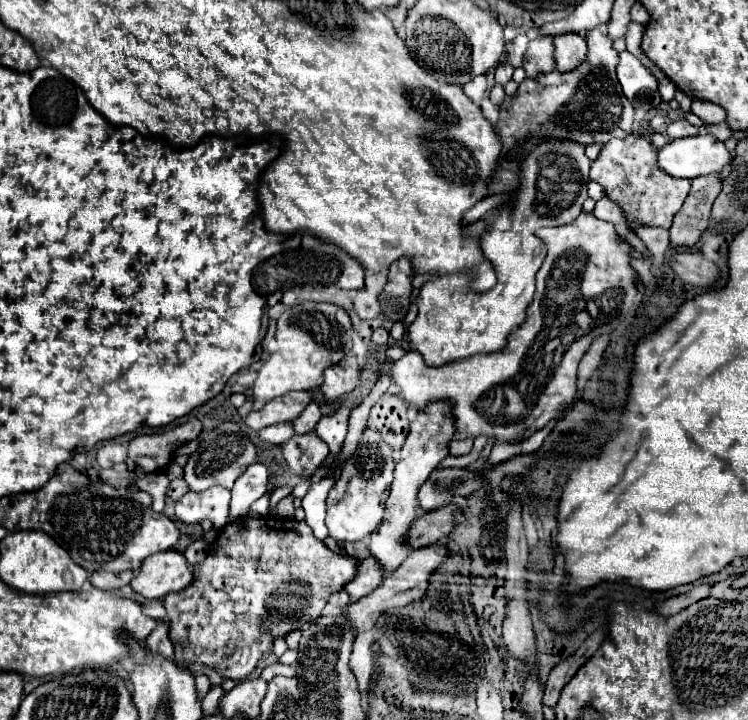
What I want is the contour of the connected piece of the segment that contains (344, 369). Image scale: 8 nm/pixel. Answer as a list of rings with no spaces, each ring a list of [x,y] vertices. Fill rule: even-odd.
[[[354,354],[342,358],[342,362],[328,366],[324,370],[324,382],[320,386],[324,398],[322,402],[334,402],[342,396],[346,396],[348,392],[352,392],[358,384],[358,372],[360,372],[360,364],[358,358]]]

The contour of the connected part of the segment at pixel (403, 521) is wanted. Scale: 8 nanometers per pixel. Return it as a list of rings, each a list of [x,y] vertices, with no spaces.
[[[436,402],[428,406],[426,410],[418,414],[418,420],[410,424],[410,432],[402,446],[402,458],[394,468],[394,482],[390,488],[390,498],[386,500],[386,514],[370,536],[370,552],[378,560],[384,576],[390,576],[412,552],[412,546],[408,544],[406,534],[414,518],[418,518],[416,490],[420,484],[426,482],[426,478],[440,464],[440,460],[448,456],[448,442],[454,438],[454,432],[456,430],[454,430],[454,420],[452,420],[448,402]]]

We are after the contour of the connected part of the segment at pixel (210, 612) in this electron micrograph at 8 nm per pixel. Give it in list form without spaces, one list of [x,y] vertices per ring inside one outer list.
[[[248,516],[230,522],[210,544],[208,558],[194,566],[194,582],[182,592],[164,598],[170,620],[170,640],[176,650],[180,648],[182,652],[178,666],[208,666],[224,678],[248,678],[262,654],[272,650],[272,642],[278,636],[286,636],[292,630],[300,630],[302,624],[316,620],[330,594],[342,590],[344,584],[356,576],[356,568],[358,562],[354,558],[332,554],[316,540],[306,522],[280,516]]]

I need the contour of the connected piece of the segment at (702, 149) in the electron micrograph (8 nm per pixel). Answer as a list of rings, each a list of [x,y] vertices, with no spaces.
[[[712,134],[678,138],[660,148],[658,166],[674,178],[698,178],[718,174],[732,162],[724,142]]]

